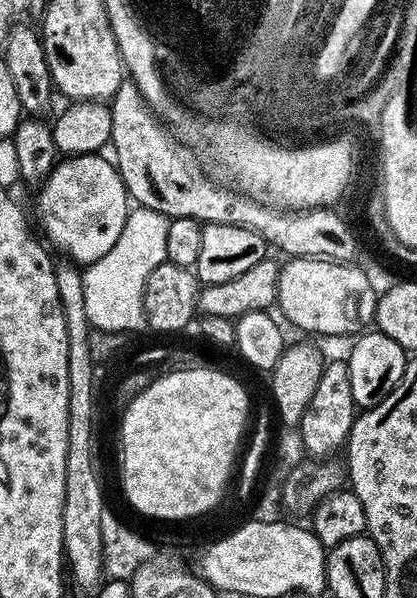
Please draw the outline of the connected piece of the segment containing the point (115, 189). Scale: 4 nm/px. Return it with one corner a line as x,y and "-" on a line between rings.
69,155
61,159
43,181
44,189
40,192
40,220
48,231
48,236
65,252
69,261
80,266
93,264
114,242
118,242
118,234
122,234
122,226
128,217
130,197
124,188
120,173
116,171
111,159
103,160
103,155

